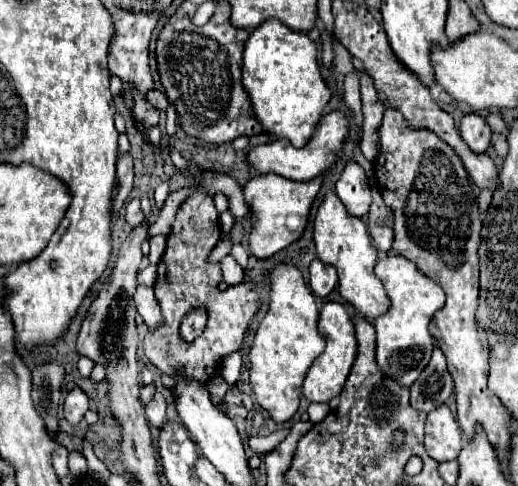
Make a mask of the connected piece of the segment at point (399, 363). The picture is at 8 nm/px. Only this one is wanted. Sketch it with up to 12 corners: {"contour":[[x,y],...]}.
{"contour":[[401,255],[377,261],[391,299],[377,363],[411,387],[431,359],[445,293]]}

